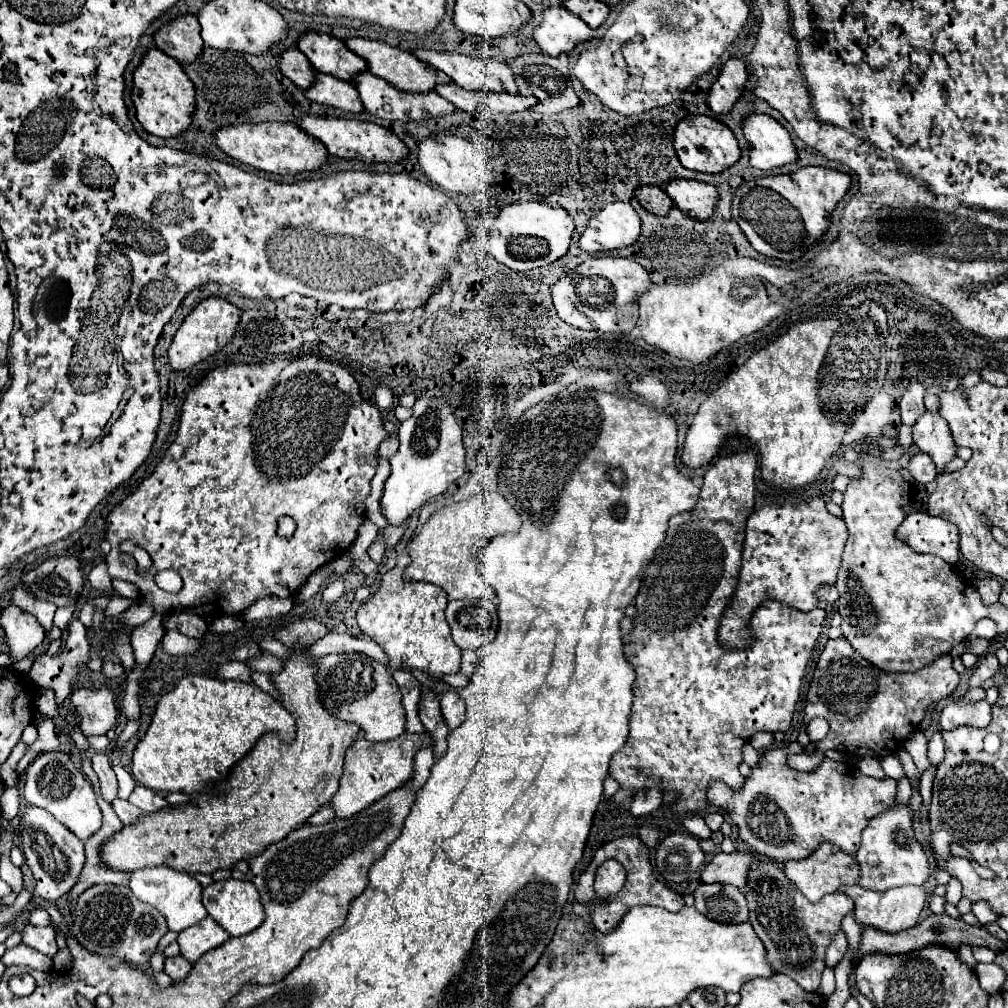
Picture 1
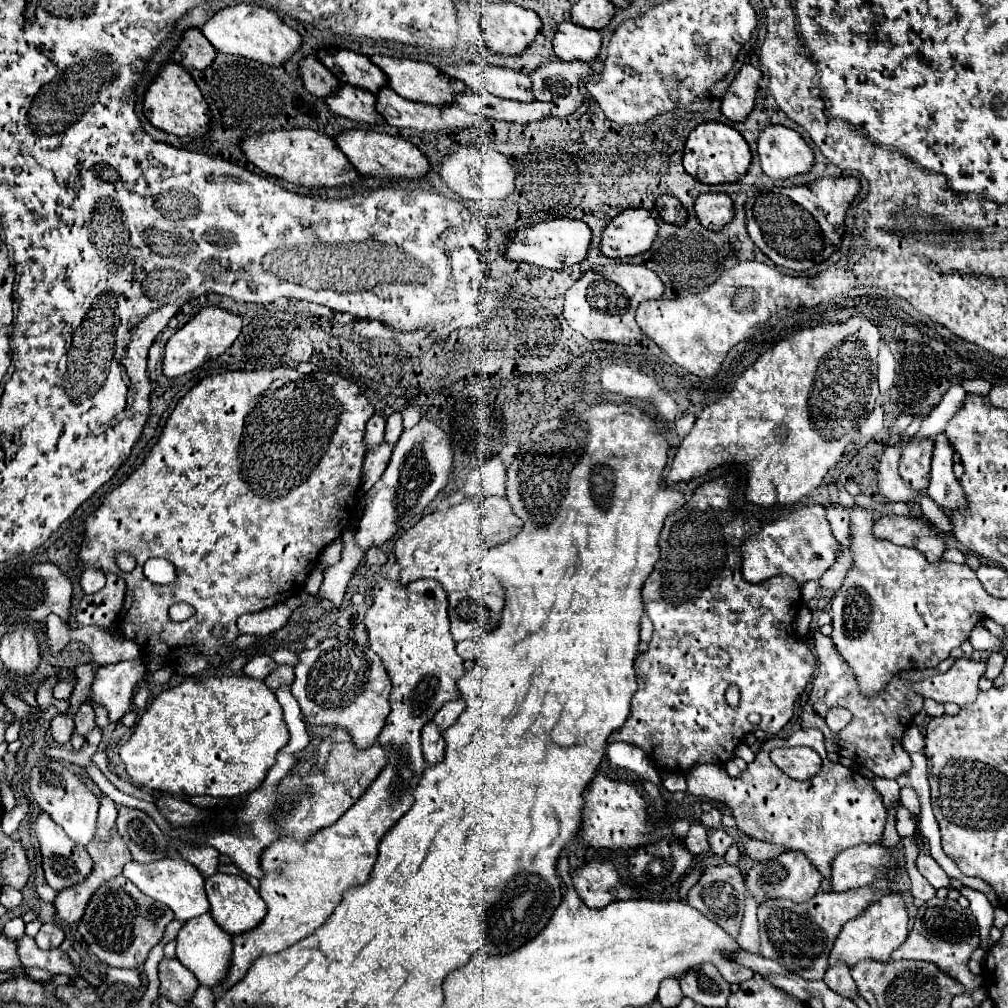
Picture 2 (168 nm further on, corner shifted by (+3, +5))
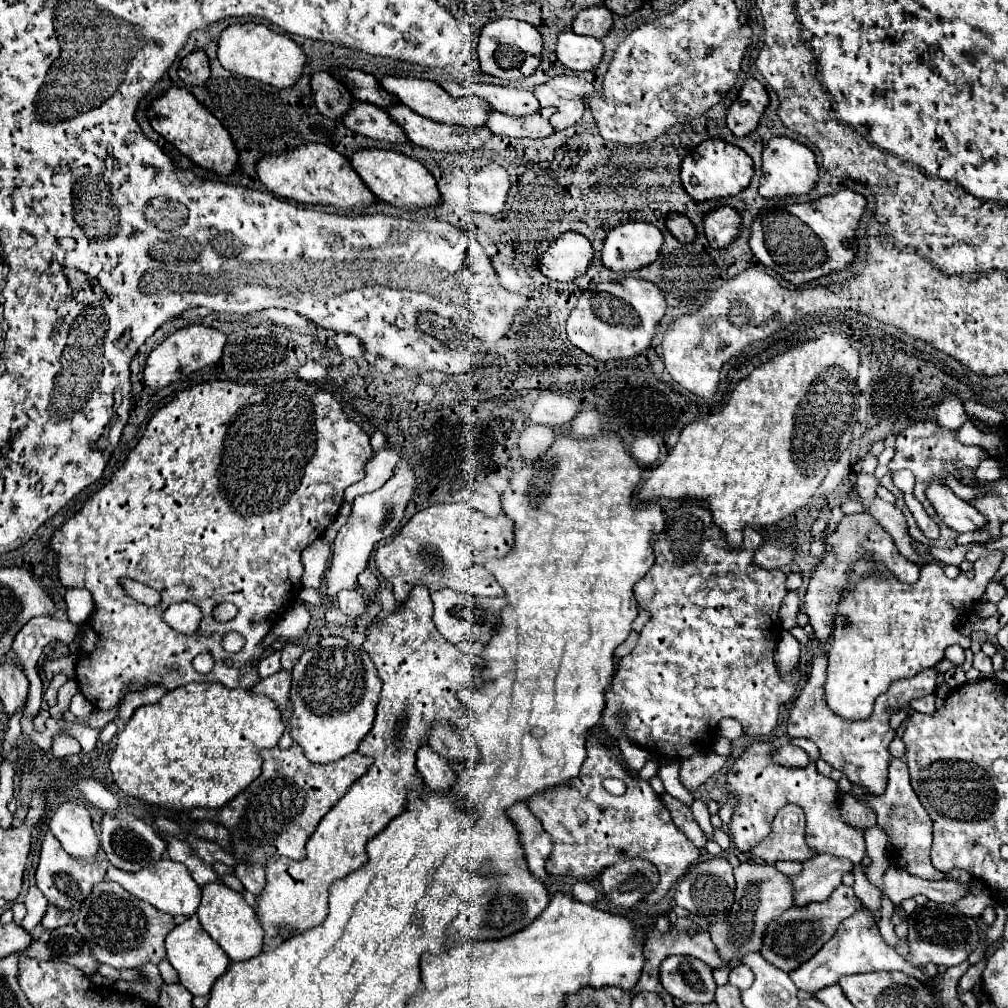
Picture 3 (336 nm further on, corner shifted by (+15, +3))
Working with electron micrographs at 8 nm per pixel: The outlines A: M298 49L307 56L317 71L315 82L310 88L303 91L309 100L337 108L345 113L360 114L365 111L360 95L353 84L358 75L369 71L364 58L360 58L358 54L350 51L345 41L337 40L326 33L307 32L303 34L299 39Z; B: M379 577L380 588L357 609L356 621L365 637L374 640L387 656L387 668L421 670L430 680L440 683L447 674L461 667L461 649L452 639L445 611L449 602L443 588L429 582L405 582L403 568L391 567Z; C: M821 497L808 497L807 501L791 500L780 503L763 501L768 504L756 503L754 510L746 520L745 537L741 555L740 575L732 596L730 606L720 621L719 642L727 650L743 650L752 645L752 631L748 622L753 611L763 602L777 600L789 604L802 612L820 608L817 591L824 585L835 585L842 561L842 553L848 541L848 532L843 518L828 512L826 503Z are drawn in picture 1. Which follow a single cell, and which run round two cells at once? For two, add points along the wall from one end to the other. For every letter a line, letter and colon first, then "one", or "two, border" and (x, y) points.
A: two, border (317, 71), (334, 75), (345, 81), (352, 81)
B: one
C: one

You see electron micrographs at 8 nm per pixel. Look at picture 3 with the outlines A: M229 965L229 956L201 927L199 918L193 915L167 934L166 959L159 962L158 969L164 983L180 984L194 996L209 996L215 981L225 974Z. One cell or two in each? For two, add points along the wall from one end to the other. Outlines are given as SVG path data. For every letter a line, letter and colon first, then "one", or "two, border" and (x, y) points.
A: two, border (166, 958), (178, 975), (180, 983)

